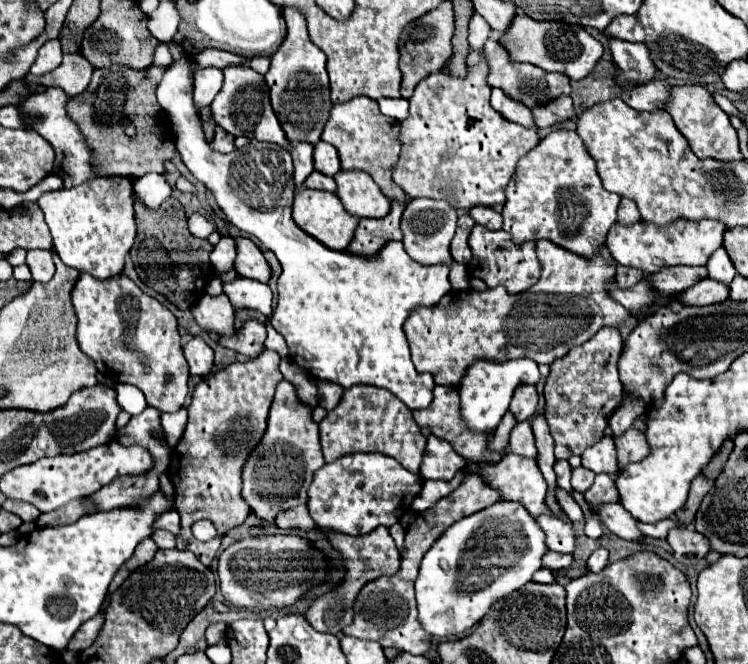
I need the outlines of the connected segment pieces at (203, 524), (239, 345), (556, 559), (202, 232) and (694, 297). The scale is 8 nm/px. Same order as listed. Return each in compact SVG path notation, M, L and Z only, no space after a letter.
M199 520L199 522L193 524L193 536L197 540L211 540L211 538L217 536L217 530L211 524L211 520Z
M247 320L239 330L235 330L235 334L231 334L229 338L219 338L219 344L223 348L231 348L247 358L255 358L263 352L265 348L265 324L257 322L257 320Z
M547 550L547 554L543 556L543 566L541 566L541 568L547 568L547 570L561 570L561 568L567 568L573 561L574 558L571 554Z
M193 214L189 216L189 232L197 238L207 238L211 232L215 230L213 222L209 222L205 216L201 214Z
M711 278L699 280L695 286L687 288L681 296L679 302L683 306L707 306L707 304L719 304L729 298L729 288L721 282L715 282Z

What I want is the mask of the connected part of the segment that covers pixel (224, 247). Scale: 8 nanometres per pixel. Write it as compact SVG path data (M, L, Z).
M222 236L210 254L209 263L215 272L227 272L234 268L236 254L235 240L231 236Z

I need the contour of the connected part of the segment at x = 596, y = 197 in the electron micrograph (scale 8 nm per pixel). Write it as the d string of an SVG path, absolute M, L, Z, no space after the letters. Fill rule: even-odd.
M553 130L549 136L545 136L529 154L525 154L517 170L507 186L507 200L503 204L503 220L505 220L505 230L519 230L519 232L509 232L515 242L527 242L527 240L539 240L547 238L553 244L579 254L587 260L591 260L601 246L605 246L605 238L609 228L617 220L617 206L619 206L621 196L607 192L601 186L601 178L595 170L593 158L587 154L583 140L575 130Z

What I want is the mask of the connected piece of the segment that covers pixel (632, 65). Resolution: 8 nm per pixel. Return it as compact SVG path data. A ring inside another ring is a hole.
M609 40L613 64L615 64L615 82L617 86L641 86L653 80L657 68L649 58L647 44Z

